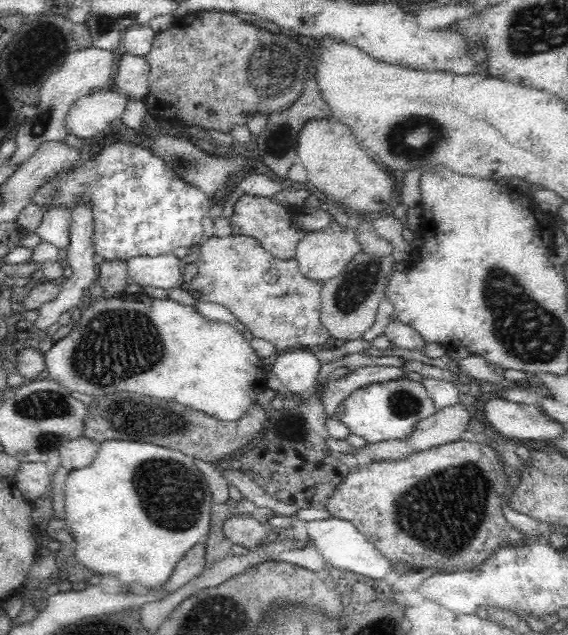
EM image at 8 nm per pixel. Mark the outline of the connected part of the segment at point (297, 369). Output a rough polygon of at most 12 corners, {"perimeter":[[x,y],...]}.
{"perimeter":[[314,352],[277,355],[272,371],[287,393],[308,395],[320,366]]}

